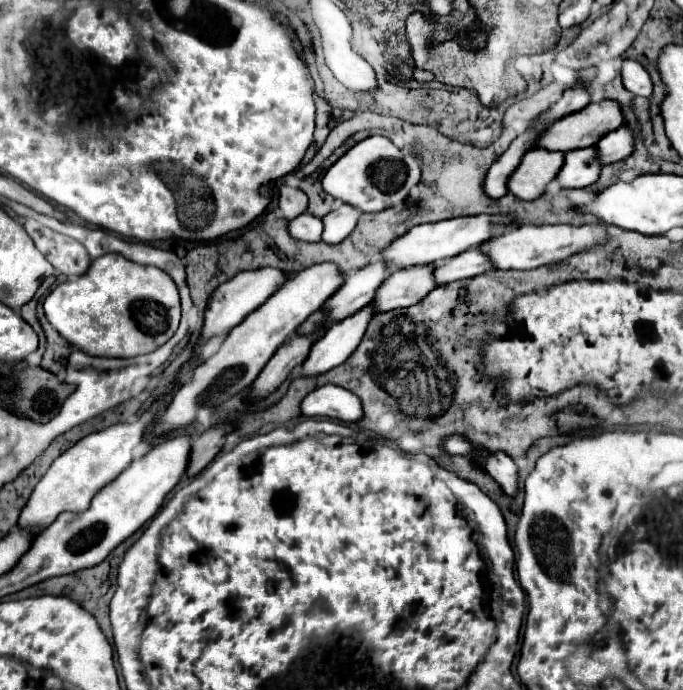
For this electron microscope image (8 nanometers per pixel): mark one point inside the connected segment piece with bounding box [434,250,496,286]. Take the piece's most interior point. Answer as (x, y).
(471, 263)

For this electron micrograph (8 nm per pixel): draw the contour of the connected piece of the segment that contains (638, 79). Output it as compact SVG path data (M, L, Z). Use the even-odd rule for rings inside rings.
M626 58L622 64L622 80L624 80L624 88L630 90L634 96L646 96L646 98L652 96L654 90L652 78L640 62Z

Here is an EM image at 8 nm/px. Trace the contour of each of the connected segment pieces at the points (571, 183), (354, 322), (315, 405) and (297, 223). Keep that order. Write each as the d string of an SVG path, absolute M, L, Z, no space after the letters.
M596 146L586 150L570 150L556 180L564 188L586 188L598 180L602 168L604 166L598 162Z
M368 304L358 310L358 314L352 314L342 322L330 324L326 334L312 344L310 354L304 360L298 376L312 378L344 364L346 358L350 358L350 354L358 348L358 342L362 340L366 326L374 314L374 304Z
M326 384L322 388L312 390L300 404L302 416L324 416L340 422L354 424L362 414L362 404L356 394L346 388Z
M302 214L290 222L288 230L298 240L318 242L320 234L322 234L322 220L316 216L310 216L310 214Z

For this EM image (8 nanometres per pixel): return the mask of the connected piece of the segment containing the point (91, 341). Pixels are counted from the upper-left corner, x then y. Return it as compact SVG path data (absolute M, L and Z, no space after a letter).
M104 254L90 264L86 274L56 286L44 300L44 312L48 322L60 332L60 336L70 344L80 346L80 350L84 350L86 354L132 358L148 354L172 338L180 322L180 298L174 280L156 266L128 262L128 258L124 258L122 254Z

